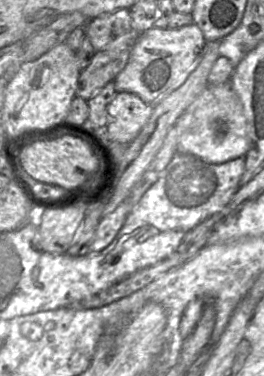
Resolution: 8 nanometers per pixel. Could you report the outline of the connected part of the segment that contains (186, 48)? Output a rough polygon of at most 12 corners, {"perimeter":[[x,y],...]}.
{"perimeter":[[195,23],[148,29],[114,79],[154,104],[184,83],[205,43]]}

